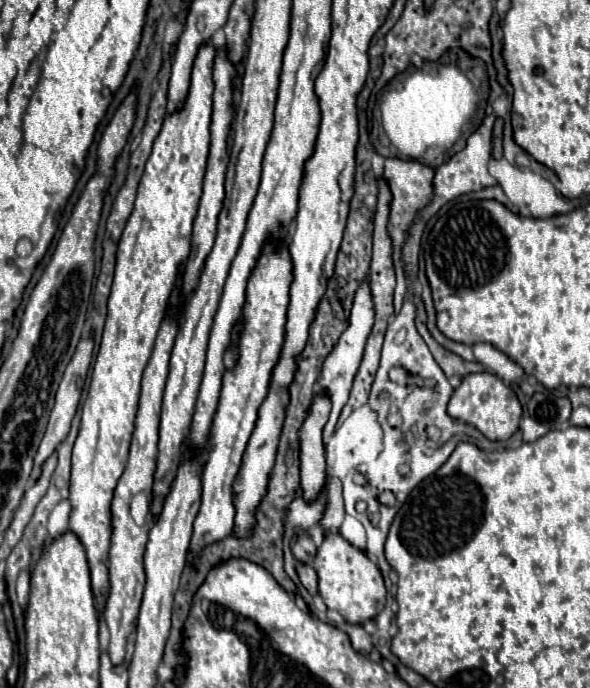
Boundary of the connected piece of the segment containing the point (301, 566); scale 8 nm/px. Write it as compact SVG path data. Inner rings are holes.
M297 561L297 575L299 575L303 587L305 587L311 595L315 595L315 593L317 593L317 575L315 575L313 567L307 565L307 563Z

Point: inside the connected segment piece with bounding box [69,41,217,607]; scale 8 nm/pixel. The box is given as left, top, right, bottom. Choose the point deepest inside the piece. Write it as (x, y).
(156, 241)

